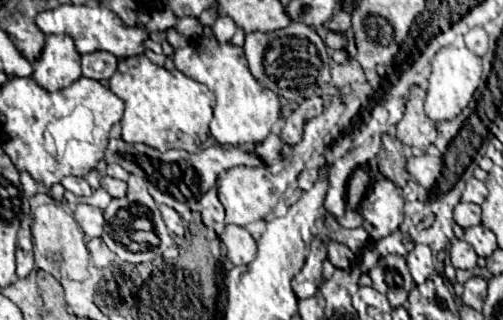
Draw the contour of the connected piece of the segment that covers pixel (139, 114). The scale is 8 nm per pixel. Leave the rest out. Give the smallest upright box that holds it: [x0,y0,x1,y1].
[109,56,213,152]

